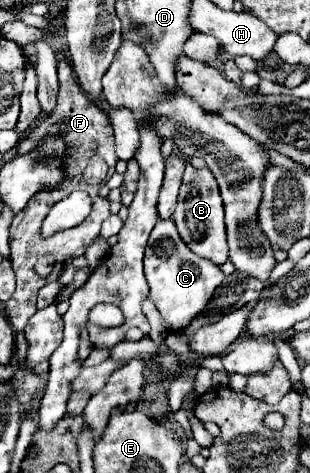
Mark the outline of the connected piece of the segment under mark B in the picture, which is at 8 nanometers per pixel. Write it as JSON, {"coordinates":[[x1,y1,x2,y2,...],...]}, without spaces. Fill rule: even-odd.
{"coordinates":[[189,162,185,166,185,174,183,174,183,184,179,190,179,202,177,202,177,210,173,214,173,220,177,224,179,236,183,238,183,242,197,254,203,258,209,258,215,264,223,264,227,260,227,238,225,238,225,222,223,222,223,200,221,200,221,192,219,186,215,182,213,172,205,166,205,168,193,168]]}

